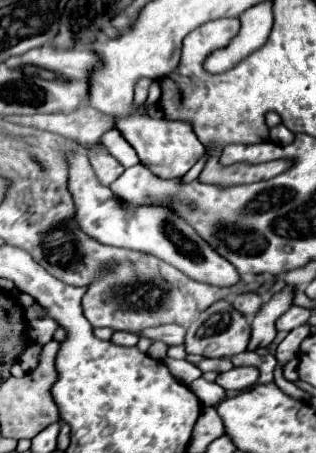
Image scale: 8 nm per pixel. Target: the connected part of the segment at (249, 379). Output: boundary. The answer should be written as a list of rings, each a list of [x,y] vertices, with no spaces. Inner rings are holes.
[[[233,367],[227,373],[219,373],[217,383],[223,389],[241,391],[241,389],[247,389],[247,387],[255,385],[257,379],[259,379],[259,369],[255,369],[255,367]]]

